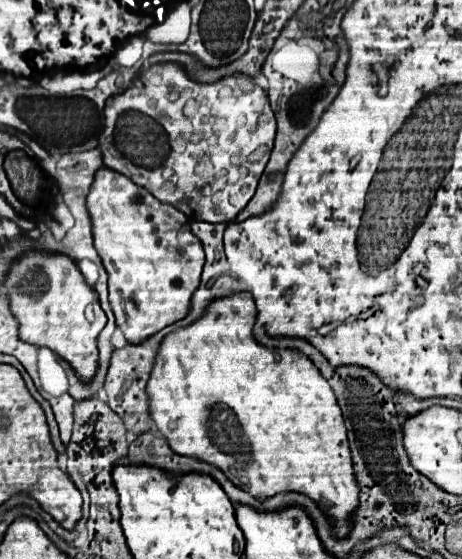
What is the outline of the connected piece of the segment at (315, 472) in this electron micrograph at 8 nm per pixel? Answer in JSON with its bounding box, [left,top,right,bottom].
[146,292,358,538]

